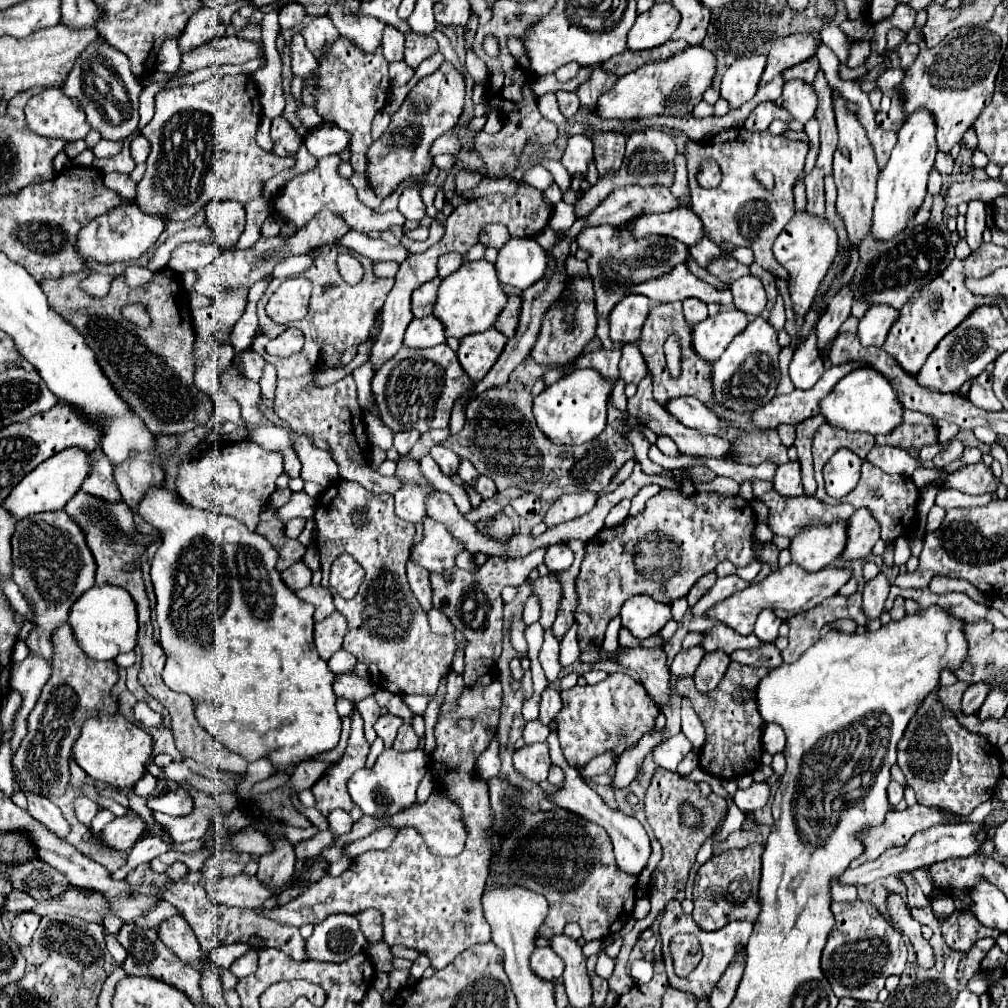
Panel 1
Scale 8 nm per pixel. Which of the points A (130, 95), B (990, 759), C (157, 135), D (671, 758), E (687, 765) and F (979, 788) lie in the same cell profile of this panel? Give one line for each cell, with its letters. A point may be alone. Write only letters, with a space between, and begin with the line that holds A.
A
B F
C
D
E

